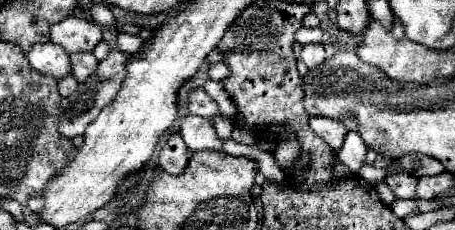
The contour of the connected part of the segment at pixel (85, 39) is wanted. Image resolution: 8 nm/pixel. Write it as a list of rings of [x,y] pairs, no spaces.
[[[70,16],[50,28],[50,42],[62,46],[68,54],[94,52],[102,42],[102,28],[92,20]]]

